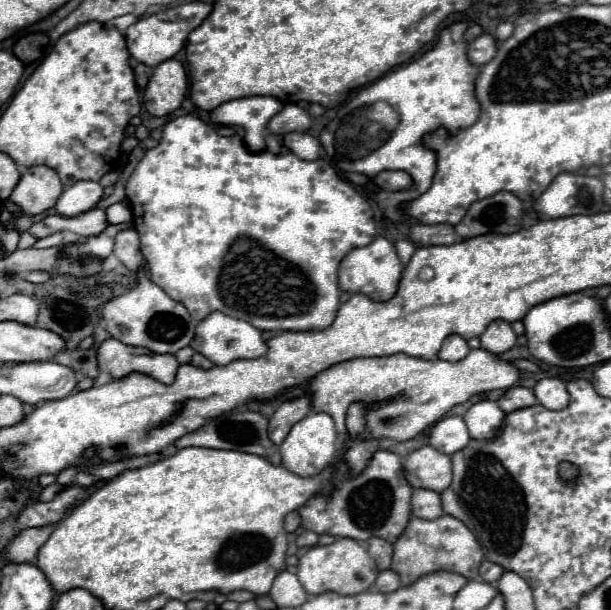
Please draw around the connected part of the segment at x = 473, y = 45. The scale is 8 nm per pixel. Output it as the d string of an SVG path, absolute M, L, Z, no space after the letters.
M482 33L480 37L468 43L468 59L476 67L482 67L484 63L492 61L494 53L496 53L496 39L488 33Z

